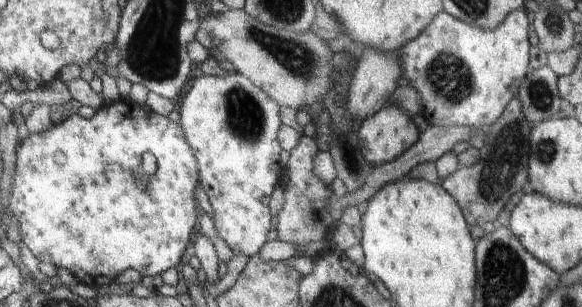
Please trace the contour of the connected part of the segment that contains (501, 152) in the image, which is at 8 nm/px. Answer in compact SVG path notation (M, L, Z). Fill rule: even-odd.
M514 98L493 124L480 128L484 141L478 150L479 158L475 165L459 167L441 181L441 189L455 200L468 226L495 221L509 197L528 181L527 160L532 127L533 123L525 119L519 101Z

